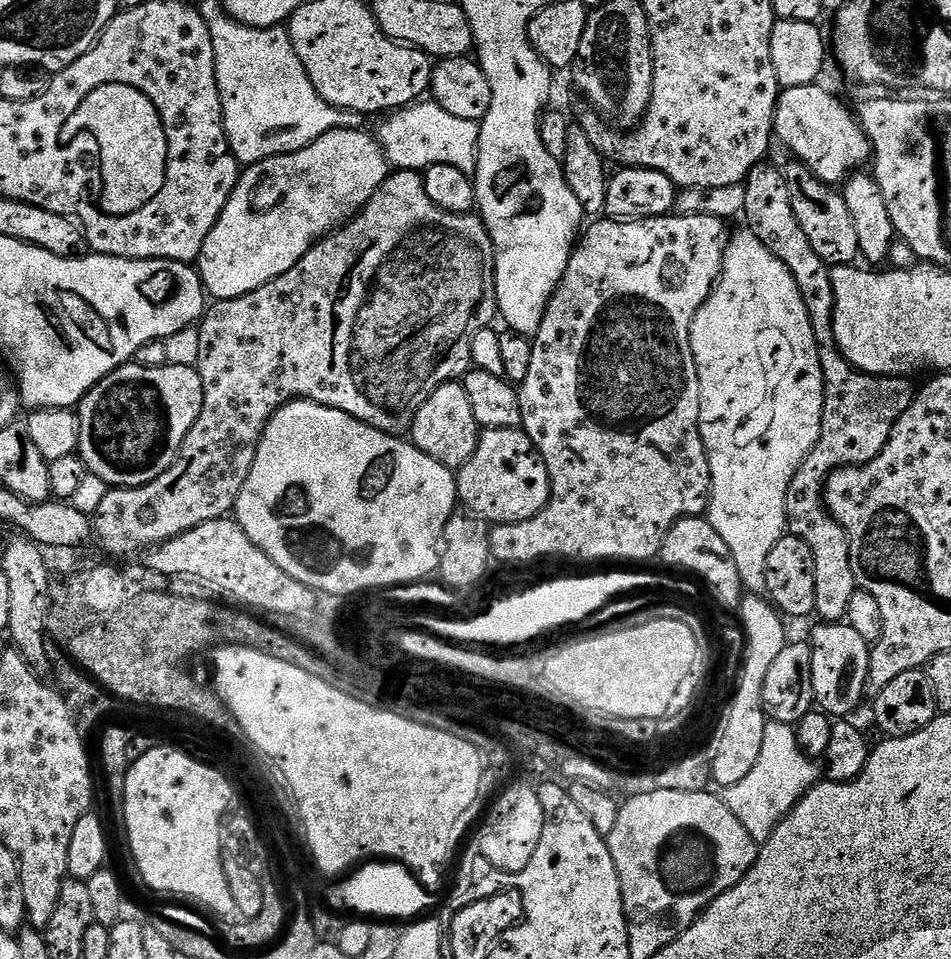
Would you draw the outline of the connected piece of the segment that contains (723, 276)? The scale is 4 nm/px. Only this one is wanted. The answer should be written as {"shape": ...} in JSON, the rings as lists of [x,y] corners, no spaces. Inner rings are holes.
{"shape":[[[741,230],[729,239],[728,247],[724,250],[724,264],[720,267],[720,278],[716,282],[712,293],[708,295],[708,301],[700,307],[692,319],[690,330],[690,346],[694,354],[694,362],[698,370],[698,386],[700,387],[700,433],[704,439],[704,449],[710,462],[710,494],[708,495],[708,511],[706,518],[710,526],[726,542],[728,555],[736,566],[736,576],[739,583],[748,587],[747,591],[752,594],[766,593],[766,554],[778,546],[778,542],[785,536],[788,527],[786,518],[786,490],[790,490],[790,482],[802,466],[806,454],[814,450],[818,442],[818,434],[822,430],[822,410],[824,409],[824,379],[822,378],[822,366],[820,365],[820,351],[814,338],[814,330],[810,326],[810,314],[806,310],[806,302],[802,302],[802,294],[798,290],[798,282],[786,270],[786,266],[762,242],[753,232]]]}

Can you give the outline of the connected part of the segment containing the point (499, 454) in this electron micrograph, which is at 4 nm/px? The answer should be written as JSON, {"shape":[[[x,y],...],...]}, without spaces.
{"shape":[[[520,428],[483,429],[470,462],[461,466],[455,477],[459,503],[492,526],[517,524],[534,518],[548,505],[552,493],[546,462]]]}

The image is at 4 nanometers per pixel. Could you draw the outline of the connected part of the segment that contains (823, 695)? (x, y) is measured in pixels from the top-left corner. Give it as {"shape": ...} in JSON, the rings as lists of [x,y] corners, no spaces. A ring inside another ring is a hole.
{"shape":[[[820,622],[810,643],[810,678],[814,678],[815,707],[833,718],[851,717],[851,712],[866,700],[866,682],[872,657],[870,646],[847,622]]]}

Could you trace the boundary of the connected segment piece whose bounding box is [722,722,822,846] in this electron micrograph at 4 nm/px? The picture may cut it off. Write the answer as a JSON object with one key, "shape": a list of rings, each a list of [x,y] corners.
{"shape":[[[770,722],[766,726],[766,734],[762,734],[762,754],[758,754],[754,770],[750,770],[742,782],[723,789],[722,799],[730,814],[734,814],[734,818],[746,826],[746,834],[750,834],[750,838],[762,846],[772,837],[776,826],[796,807],[796,803],[816,787],[821,776],[817,761],[802,754],[796,741],[795,727],[782,722]]]}

